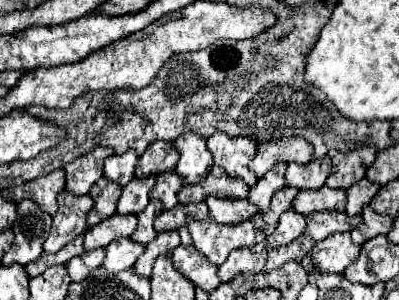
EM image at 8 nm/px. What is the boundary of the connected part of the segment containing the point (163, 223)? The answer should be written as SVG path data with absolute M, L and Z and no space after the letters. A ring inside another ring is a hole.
M197 202L197 204L179 204L171 210L163 210L157 218L155 218L155 230L157 232L165 232L165 230L177 230L181 236L181 244L189 246L191 244L191 236L187 232L187 216L195 216L195 218L207 218L209 216L209 208L205 202Z

